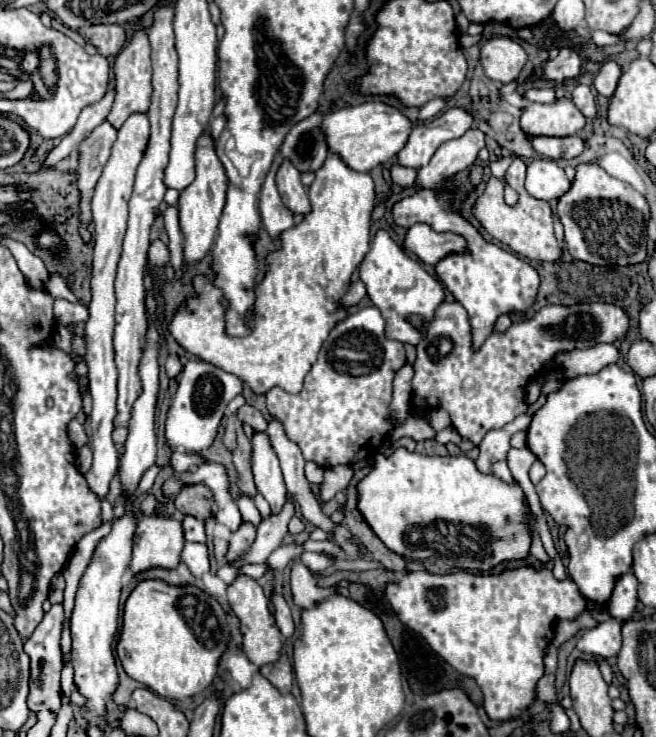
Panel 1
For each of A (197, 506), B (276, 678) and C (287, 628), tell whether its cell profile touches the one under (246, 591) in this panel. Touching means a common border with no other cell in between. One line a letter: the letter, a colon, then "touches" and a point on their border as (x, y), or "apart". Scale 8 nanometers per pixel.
A: apart
B: touches (271, 663)
C: touches (277, 626)

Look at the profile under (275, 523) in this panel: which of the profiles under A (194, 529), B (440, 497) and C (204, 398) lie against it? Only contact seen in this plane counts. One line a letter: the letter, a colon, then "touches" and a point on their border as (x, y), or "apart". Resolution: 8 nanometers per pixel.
A: apart
B: apart
C: apart

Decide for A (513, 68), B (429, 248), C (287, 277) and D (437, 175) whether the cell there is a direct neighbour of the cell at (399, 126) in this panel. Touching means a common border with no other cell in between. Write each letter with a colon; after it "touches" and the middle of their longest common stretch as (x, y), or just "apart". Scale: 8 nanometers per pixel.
A: apart
B: apart
C: touches (347, 165)
D: apart

